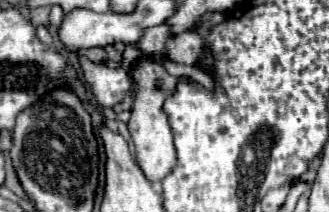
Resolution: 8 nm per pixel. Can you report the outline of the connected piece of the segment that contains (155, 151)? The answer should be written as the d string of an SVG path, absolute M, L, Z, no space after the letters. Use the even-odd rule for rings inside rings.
M160 24L156 28L148 28L144 32L144 38L138 42L138 46L148 54L148 62L140 62L138 66L132 68L132 74L138 82L138 96L134 100L132 106L132 116L128 122L128 130L132 134L132 142L136 146L136 162L142 168L144 176L150 182L162 182L172 168L176 166L176 150L174 150L174 142L172 142L172 130L168 124L168 118L162 110L164 98L168 98L174 90L176 90L176 76L170 76L164 68L162 68L162 60L164 60L164 42L168 38L168 26ZM160 80L160 88L156 88L156 82Z

